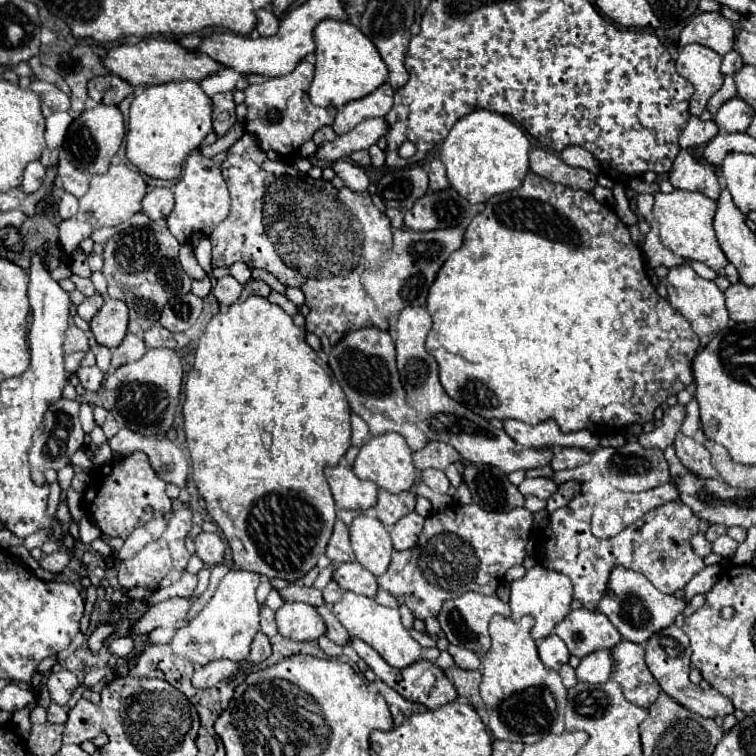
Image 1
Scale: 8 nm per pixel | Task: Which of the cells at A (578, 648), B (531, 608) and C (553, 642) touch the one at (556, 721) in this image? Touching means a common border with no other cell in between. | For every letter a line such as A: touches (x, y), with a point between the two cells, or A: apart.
A: apart
B: touches (532, 624)
C: touches (541, 659)

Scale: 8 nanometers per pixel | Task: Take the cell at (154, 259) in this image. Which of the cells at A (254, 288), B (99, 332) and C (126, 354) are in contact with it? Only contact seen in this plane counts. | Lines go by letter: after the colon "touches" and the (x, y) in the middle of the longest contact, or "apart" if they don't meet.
A: apart
B: touches (127, 308)
C: touches (135, 333)

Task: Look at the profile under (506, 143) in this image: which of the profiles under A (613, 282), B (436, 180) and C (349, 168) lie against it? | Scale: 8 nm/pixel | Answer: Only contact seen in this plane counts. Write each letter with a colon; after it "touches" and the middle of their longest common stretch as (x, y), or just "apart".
A: touches (508, 190)
B: touches (445, 169)
C: apart

